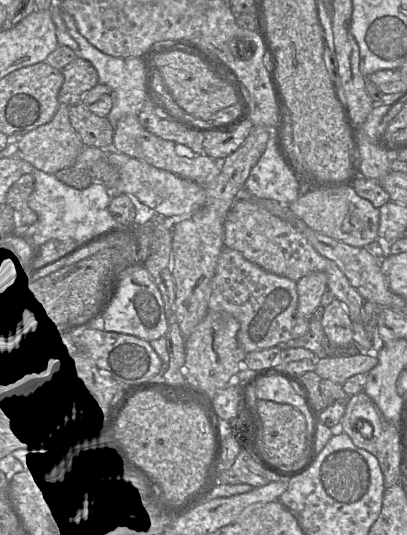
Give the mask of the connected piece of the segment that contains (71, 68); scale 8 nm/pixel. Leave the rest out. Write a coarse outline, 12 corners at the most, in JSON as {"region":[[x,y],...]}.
{"region":[[81,57],[61,71],[60,104],[72,106],[99,83]]}

